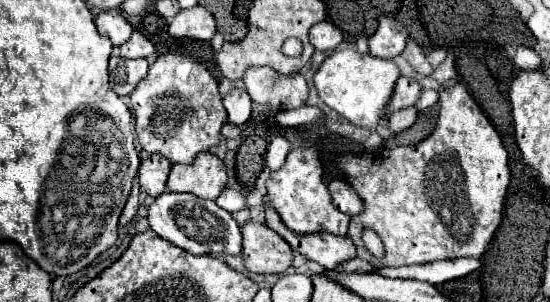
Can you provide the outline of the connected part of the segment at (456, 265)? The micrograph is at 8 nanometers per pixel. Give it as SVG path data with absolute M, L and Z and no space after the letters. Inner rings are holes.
M455 258L445 262L433 262L423 266L401 266L401 268L377 268L375 272L389 278L413 278L429 284L445 284L477 270L481 264L473 258Z

